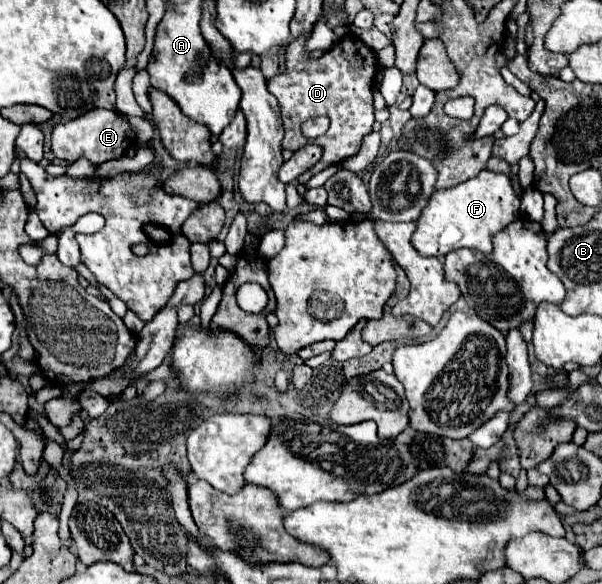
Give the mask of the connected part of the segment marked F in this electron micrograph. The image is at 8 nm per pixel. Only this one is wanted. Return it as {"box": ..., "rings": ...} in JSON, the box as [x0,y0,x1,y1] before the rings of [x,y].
{"box":[413,171,519,257],"rings":[[[481,171],[457,187],[433,193],[417,221],[413,247],[423,257],[445,257],[449,251],[461,247],[489,253],[493,249],[493,237],[517,219],[519,197],[515,195],[509,177],[493,171]]]}

